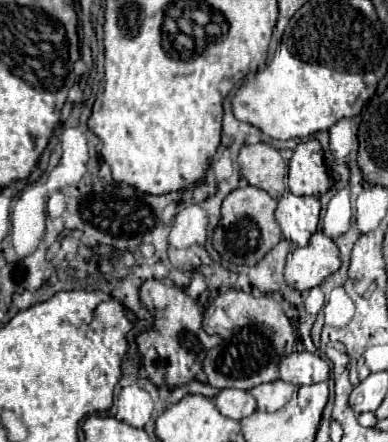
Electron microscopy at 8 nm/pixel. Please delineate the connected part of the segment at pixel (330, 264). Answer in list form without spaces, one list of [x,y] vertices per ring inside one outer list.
[[[320,229],[310,237],[306,247],[294,247],[286,257],[284,279],[298,291],[318,287],[322,279],[340,267],[338,247]]]

